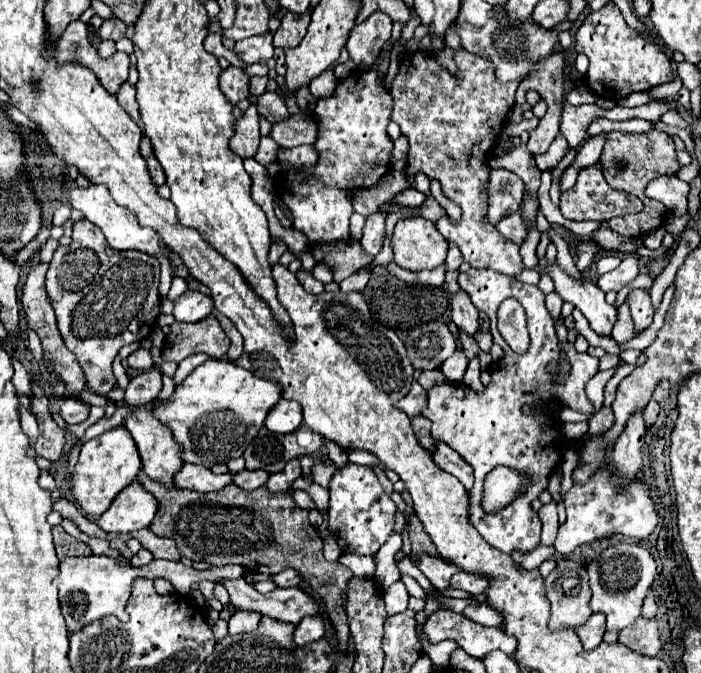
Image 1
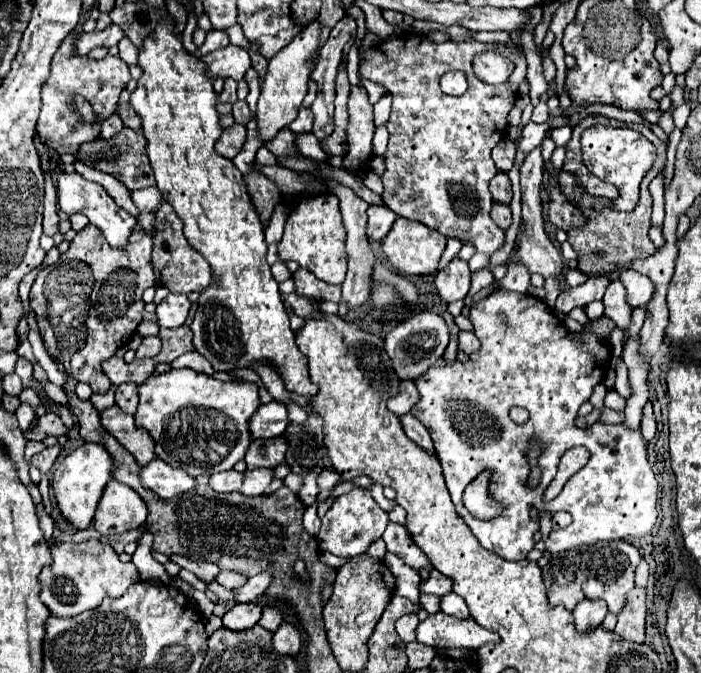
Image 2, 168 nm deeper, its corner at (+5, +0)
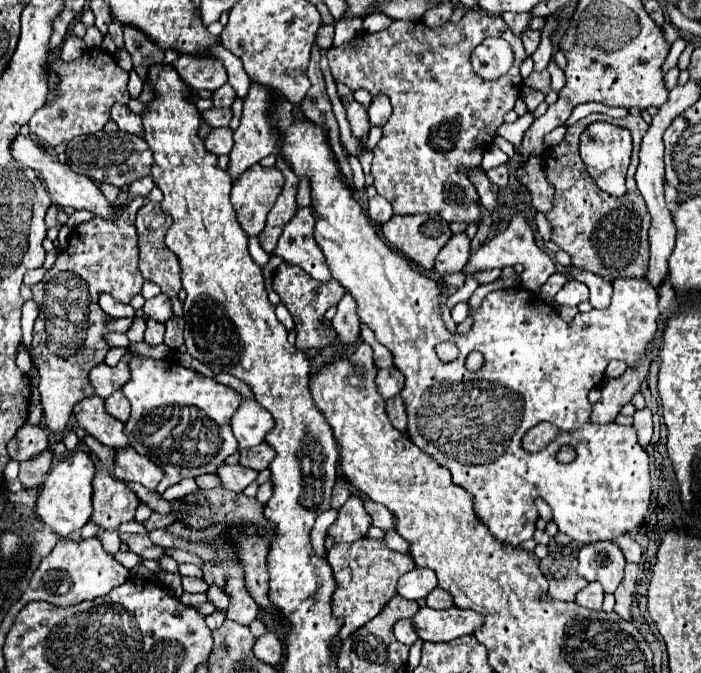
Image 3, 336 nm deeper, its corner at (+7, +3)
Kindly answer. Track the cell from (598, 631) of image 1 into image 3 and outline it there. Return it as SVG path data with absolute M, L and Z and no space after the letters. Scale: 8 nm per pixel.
M593 581L585 589L581 589L577 593L575 603L581 605L581 607L587 607L587 609L593 609L593 611L601 609L601 603L603 603L603 587L601 587L601 583Z

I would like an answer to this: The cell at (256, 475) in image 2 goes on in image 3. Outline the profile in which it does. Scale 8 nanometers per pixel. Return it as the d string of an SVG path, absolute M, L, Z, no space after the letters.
M219 465L217 473L215 473L221 481L221 487L229 489L229 491L243 491L249 483L253 483L257 479L257 471L253 469L245 469L243 465Z

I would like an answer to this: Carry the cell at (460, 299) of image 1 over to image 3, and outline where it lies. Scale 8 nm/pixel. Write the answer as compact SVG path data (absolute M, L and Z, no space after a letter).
M465 233L453 235L447 241L447 245L439 251L435 259L435 271L441 275L461 271L469 261L469 245L471 245L471 239Z

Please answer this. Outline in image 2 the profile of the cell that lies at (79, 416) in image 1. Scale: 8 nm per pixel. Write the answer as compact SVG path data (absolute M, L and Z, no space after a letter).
M53 412L39 418L37 430L25 432L29 440L43 440L45 436L61 436L61 434L67 434L67 426L61 422L59 414L53 414Z

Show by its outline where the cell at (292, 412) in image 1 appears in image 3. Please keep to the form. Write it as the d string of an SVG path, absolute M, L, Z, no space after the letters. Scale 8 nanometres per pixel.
M243 399L231 419L231 427L239 449L249 449L265 439L265 433L273 427L273 419L265 413L265 409L261 409L261 405L257 405L257 401Z

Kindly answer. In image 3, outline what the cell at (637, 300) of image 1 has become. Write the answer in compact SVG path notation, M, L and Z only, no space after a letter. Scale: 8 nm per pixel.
M569 267L567 269L567 275L571 279L577 279L581 283L585 283L589 287L589 301L595 309L605 309L609 307L609 301L611 301L611 295L613 295L613 287L609 281L601 281L601 277L585 271L585 269L577 269L577 267Z

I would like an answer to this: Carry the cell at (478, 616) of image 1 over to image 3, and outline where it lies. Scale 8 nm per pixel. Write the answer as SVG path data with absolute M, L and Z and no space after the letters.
M435 587L427 595L427 607L431 607L431 609L449 609L449 607L453 607L453 597L449 597L449 593L445 593L443 589Z

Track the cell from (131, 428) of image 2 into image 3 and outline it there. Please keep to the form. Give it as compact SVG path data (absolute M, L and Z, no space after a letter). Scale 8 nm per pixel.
M97 395L85 397L73 407L73 415L77 425L87 431L87 435L95 437L107 447L117 447L117 445L129 445L123 435L123 423L113 421L103 409L103 399Z

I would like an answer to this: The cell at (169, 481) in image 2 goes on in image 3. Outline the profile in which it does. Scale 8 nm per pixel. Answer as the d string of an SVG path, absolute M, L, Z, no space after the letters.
M115 449L115 479L121 483L141 483L143 487L155 491L159 481L163 479L163 471L153 465L153 461L147 461L141 457L135 449Z

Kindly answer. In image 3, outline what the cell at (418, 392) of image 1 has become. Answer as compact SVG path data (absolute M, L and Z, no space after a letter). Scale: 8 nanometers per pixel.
M379 369L377 371L377 391L381 393L383 399L389 399L389 397L395 397L399 395L401 391L401 385L403 385L403 375L399 373L399 369Z

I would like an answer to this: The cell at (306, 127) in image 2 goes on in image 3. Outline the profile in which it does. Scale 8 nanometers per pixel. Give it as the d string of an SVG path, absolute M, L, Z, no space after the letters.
M301 179L299 181L299 191L297 191L297 209L301 207L309 207L311 205L311 189L309 189L309 181Z

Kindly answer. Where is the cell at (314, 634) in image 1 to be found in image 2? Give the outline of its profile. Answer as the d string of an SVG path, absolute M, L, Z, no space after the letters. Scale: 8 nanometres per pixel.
M283 622L277 628L277 634L273 636L273 646L281 654L295 656L303 648L303 638L301 638L299 628L295 628L291 622Z

